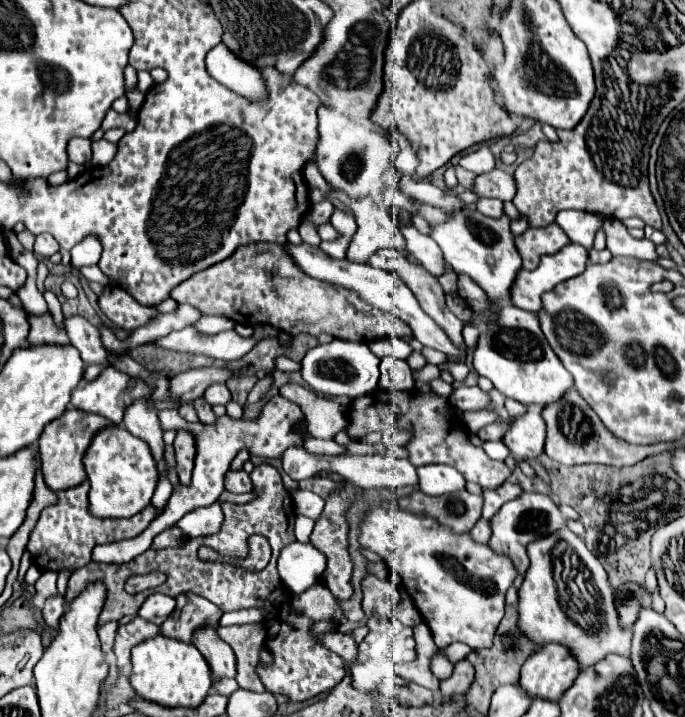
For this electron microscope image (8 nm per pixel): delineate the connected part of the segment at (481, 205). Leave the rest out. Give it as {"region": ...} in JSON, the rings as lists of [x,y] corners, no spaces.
{"region":[[[480,198],[478,200],[478,210],[482,212],[482,214],[504,214],[504,206],[502,206],[502,202],[500,200],[494,200],[494,198]]]}

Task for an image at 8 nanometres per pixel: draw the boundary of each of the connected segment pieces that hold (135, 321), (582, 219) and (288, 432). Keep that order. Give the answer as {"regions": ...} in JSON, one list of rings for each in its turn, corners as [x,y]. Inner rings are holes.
{"regions":[[[[114,286],[102,290],[98,296],[98,306],[114,326],[130,332],[144,326],[152,316],[156,316],[154,308],[142,306],[126,290]]],[[[560,210],[554,222],[566,232],[572,244],[580,244],[584,248],[592,248],[594,234],[602,228],[602,222],[594,214],[578,210]]],[[[272,396],[270,402],[264,406],[262,416],[254,422],[250,420],[232,420],[228,416],[222,416],[216,420],[214,426],[210,424],[186,424],[180,420],[180,414],[176,410],[164,410],[158,414],[160,426],[162,430],[176,430],[176,428],[186,428],[196,436],[196,460],[194,460],[194,472],[192,472],[192,484],[184,486],[178,484],[168,500],[168,504],[164,506],[164,510],[160,512],[160,516],[136,538],[132,540],[122,540],[122,542],[112,542],[112,544],[104,544],[104,546],[96,546],[92,550],[92,560],[94,562],[112,562],[112,564],[124,564],[132,558],[136,558],[140,552],[148,550],[152,546],[152,538],[156,534],[160,534],[162,530],[174,526],[174,522],[178,522],[184,514],[202,508],[202,506],[210,506],[216,502],[216,498],[222,492],[222,478],[226,474],[226,470],[230,468],[232,460],[236,458],[236,454],[246,446],[250,450],[254,450],[254,456],[260,458],[280,458],[282,452],[290,446],[300,446],[304,442],[304,434],[296,428],[298,424],[304,424],[304,414],[300,410],[300,406],[296,406],[294,402],[282,398],[282,396]]]]}

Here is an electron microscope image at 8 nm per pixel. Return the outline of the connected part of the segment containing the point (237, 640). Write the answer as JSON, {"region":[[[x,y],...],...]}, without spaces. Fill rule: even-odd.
{"region":[[[250,624],[250,626],[219,627],[218,634],[222,636],[222,640],[230,644],[235,652],[238,686],[254,690],[254,692],[264,692],[264,686],[255,672],[260,650],[264,646],[264,626]]]}

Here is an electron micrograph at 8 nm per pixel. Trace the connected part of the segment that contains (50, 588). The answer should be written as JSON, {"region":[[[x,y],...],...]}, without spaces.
{"region":[[[50,570],[42,572],[42,576],[36,582],[36,592],[42,594],[42,596],[46,596],[46,598],[54,596],[56,594],[56,578],[58,578],[56,572],[50,572]]]}

